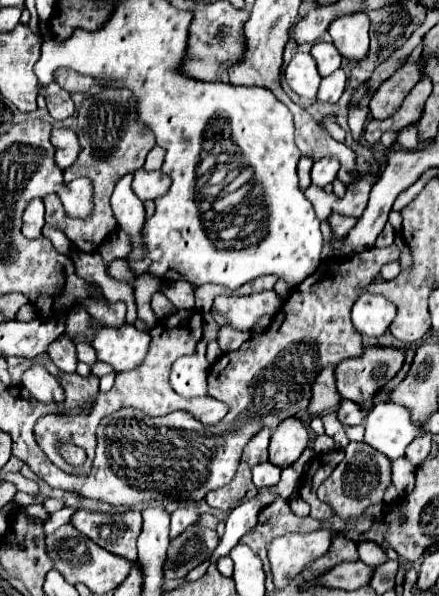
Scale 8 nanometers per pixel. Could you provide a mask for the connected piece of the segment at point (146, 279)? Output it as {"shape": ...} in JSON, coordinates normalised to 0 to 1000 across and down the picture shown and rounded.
{"shape":[[[339,460],[312,465],[310,471],[301,477],[312,513],[312,530],[335,544],[339,552],[346,552],[362,540],[344,518],[342,505],[367,478],[364,468],[353,468],[353,465],[344,465]]]}

